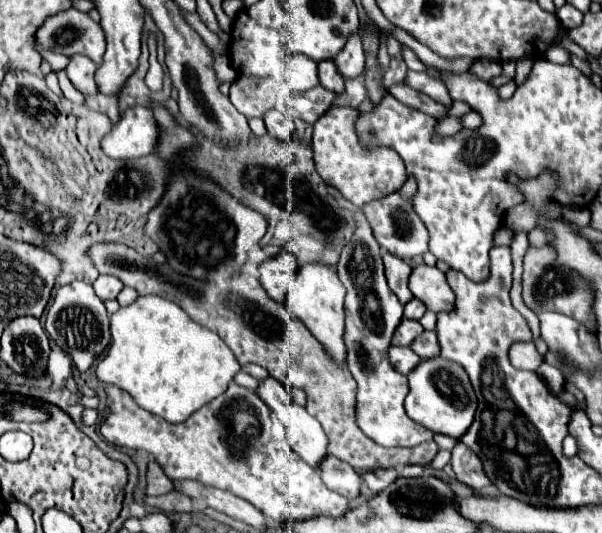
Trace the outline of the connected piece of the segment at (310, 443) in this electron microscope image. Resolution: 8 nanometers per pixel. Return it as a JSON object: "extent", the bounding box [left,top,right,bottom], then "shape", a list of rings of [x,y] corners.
{"extent":[256,375,328,467],"shape":[[[268,375],[266,379],[262,379],[262,381],[258,383],[256,393],[260,395],[260,399],[268,405],[268,409],[270,409],[270,411],[282,421],[282,425],[286,427],[286,437],[288,437],[290,447],[292,447],[308,465],[318,467],[318,463],[324,459],[324,455],[328,455],[328,451],[326,451],[328,437],[324,435],[320,423],[318,423],[312,415],[308,415],[304,407],[300,407],[298,403],[294,403],[292,397],[290,397],[290,393],[288,393],[288,389],[284,387],[284,383],[278,381],[278,379],[274,379],[272,375]]]}

